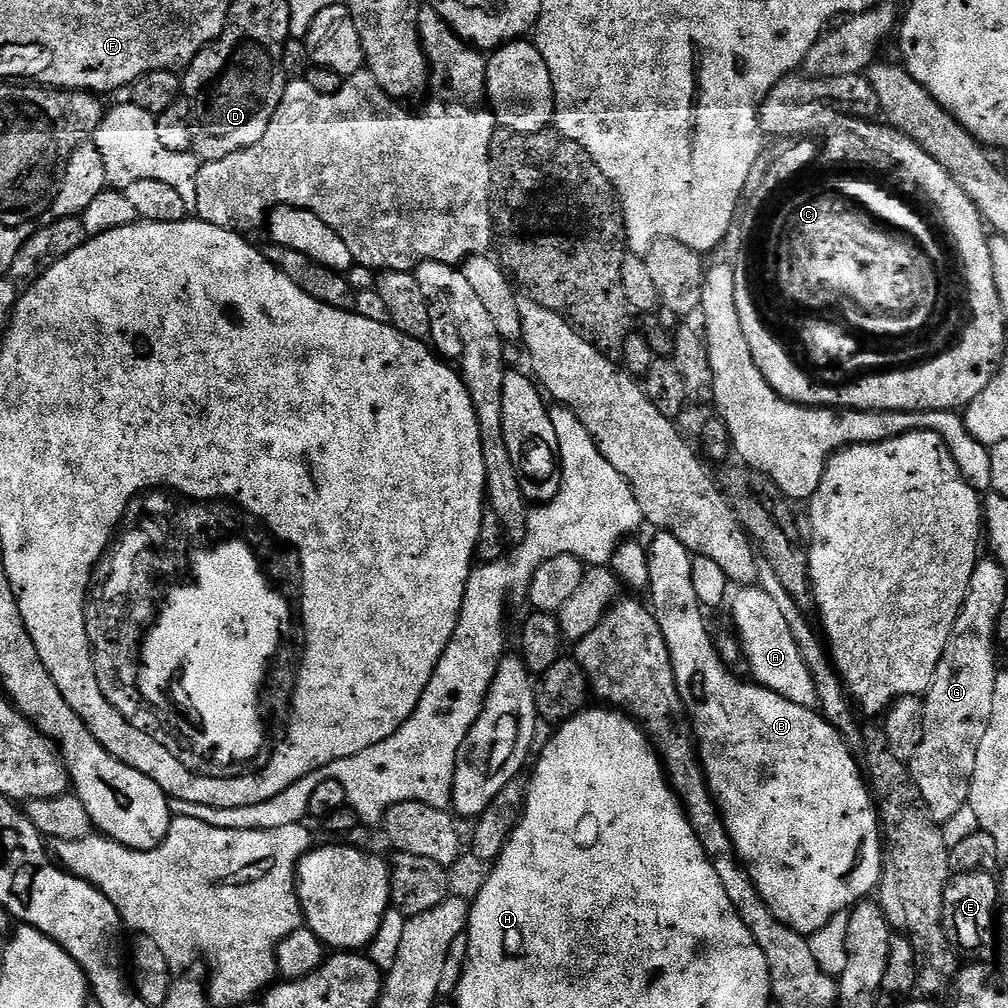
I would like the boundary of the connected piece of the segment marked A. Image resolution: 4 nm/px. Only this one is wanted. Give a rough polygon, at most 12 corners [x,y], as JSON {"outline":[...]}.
{"outline":[[774,598],[730,600],[751,679],[815,709],[818,690]]}

